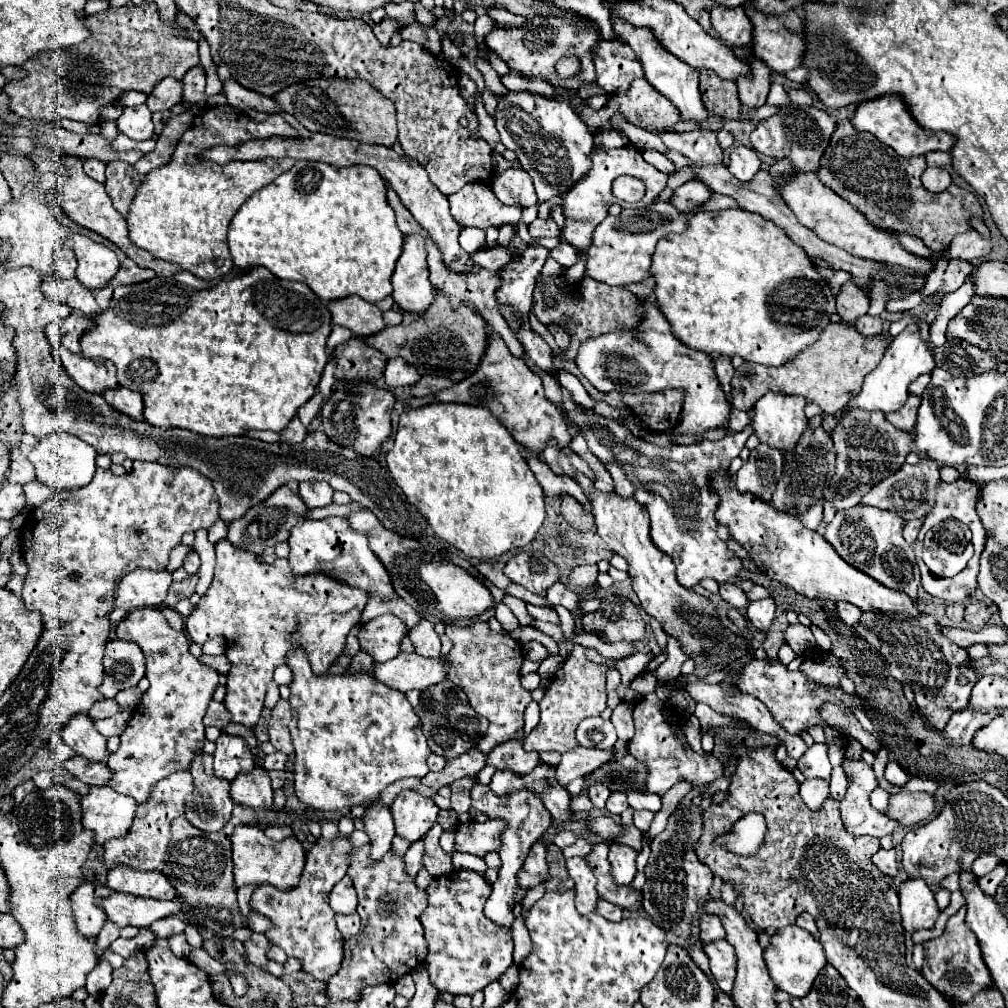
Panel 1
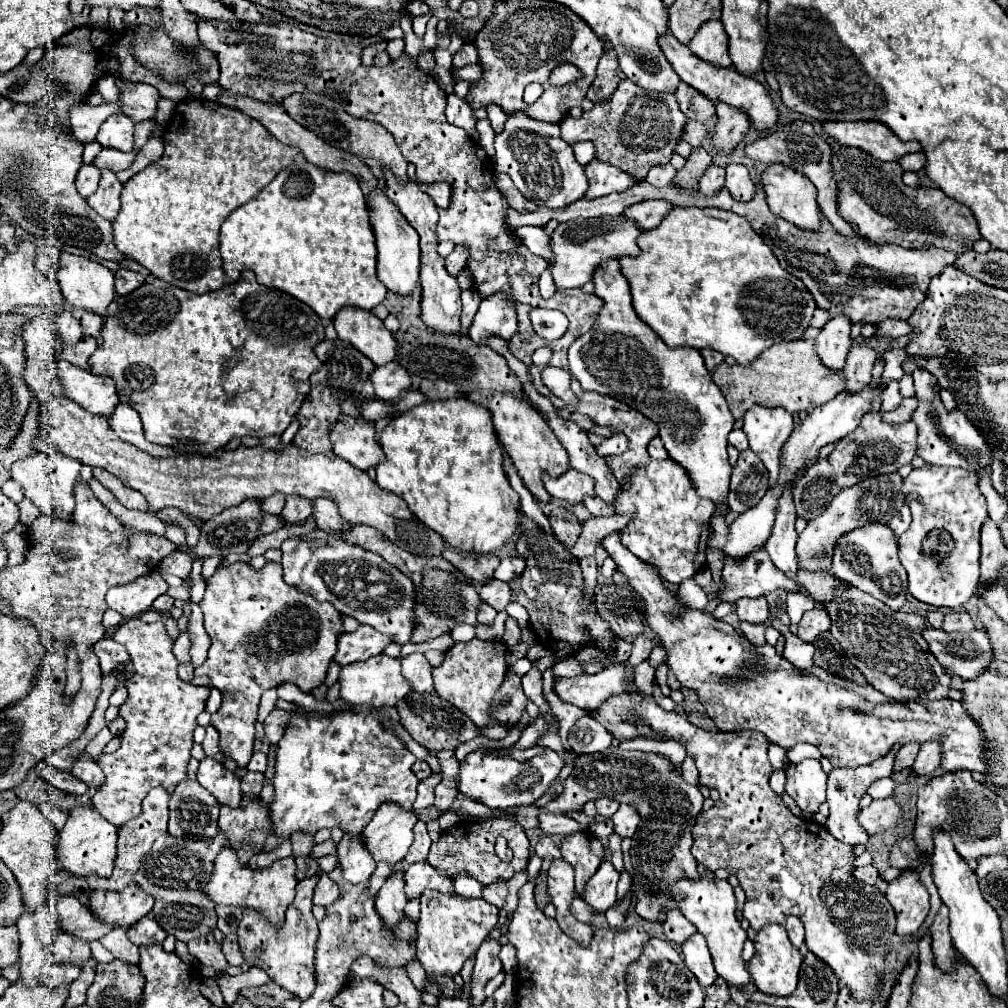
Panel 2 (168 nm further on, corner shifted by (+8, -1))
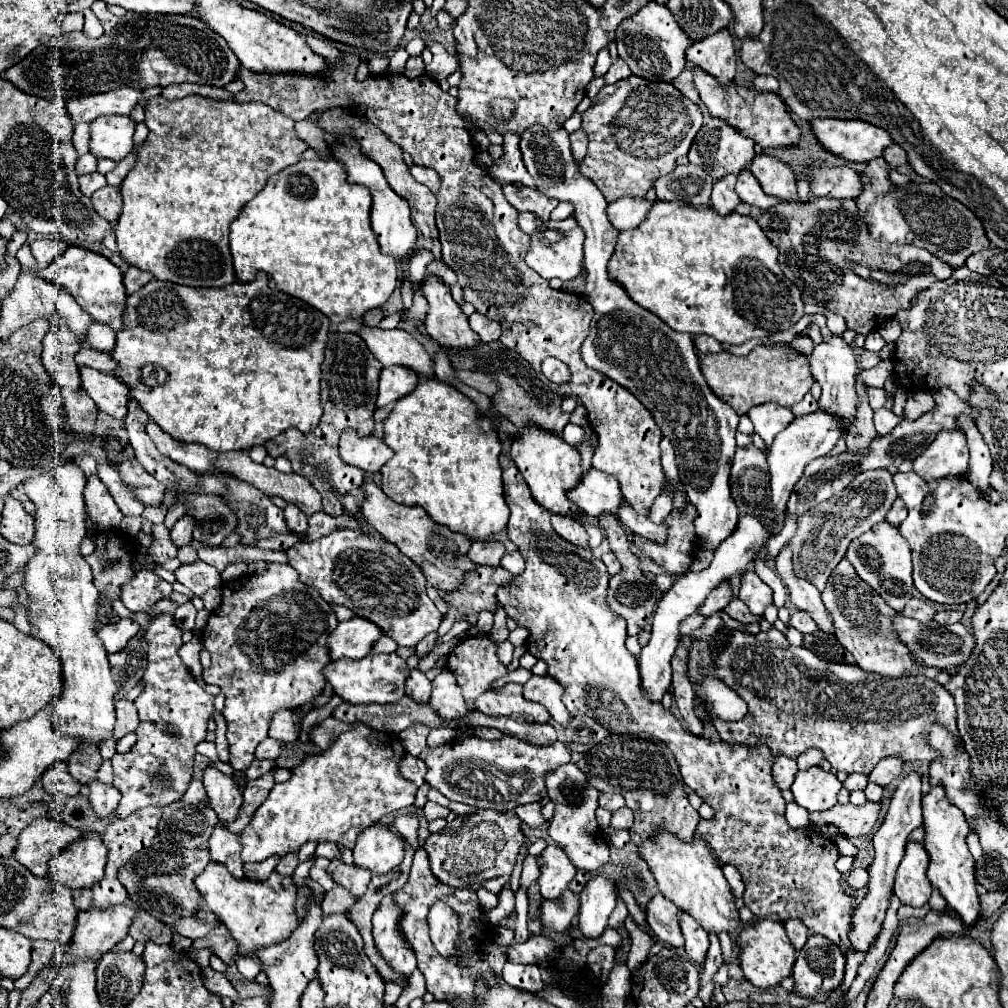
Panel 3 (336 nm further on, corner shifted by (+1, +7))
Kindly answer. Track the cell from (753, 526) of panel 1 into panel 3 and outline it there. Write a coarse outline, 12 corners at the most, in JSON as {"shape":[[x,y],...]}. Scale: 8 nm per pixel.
{"shape":[[722,582],[698,606],[698,614],[712,616],[722,610],[732,588]]}

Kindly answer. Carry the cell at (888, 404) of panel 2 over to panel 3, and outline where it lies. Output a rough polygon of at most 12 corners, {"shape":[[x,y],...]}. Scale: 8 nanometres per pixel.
{"shape":[[866,388],[872,410],[884,406],[888,392],[882,388]]}

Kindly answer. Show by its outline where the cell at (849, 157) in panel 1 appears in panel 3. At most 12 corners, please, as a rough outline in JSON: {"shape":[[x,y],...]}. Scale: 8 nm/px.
{"shape":[[884,158],[856,198],[870,236],[952,268],[988,248],[982,222],[934,182],[894,186]]}

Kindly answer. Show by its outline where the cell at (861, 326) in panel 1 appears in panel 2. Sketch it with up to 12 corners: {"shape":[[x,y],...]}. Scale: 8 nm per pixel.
{"shape":[[855,338],[847,364],[847,392],[871,382],[877,352]]}

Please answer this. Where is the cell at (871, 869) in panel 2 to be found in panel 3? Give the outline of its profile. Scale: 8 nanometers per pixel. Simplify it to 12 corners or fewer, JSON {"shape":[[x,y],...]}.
{"shape":[[856,868],[846,876],[846,888],[856,892],[868,884],[868,870]]}

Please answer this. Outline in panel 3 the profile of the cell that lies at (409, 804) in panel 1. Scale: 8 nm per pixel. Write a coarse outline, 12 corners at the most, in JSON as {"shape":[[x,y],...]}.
{"shape":[[388,826],[366,828],[354,866],[384,876],[404,858],[404,840]]}

